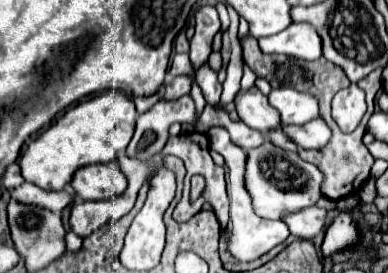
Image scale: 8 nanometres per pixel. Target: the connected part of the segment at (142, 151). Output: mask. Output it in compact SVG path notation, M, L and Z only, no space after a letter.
M189 95L177 101L159 101L147 113L139 115L135 135L127 147L127 155L139 161L149 161L153 155L161 153L167 139L169 127L173 123L191 123L197 125L199 117L195 115L195 103Z

